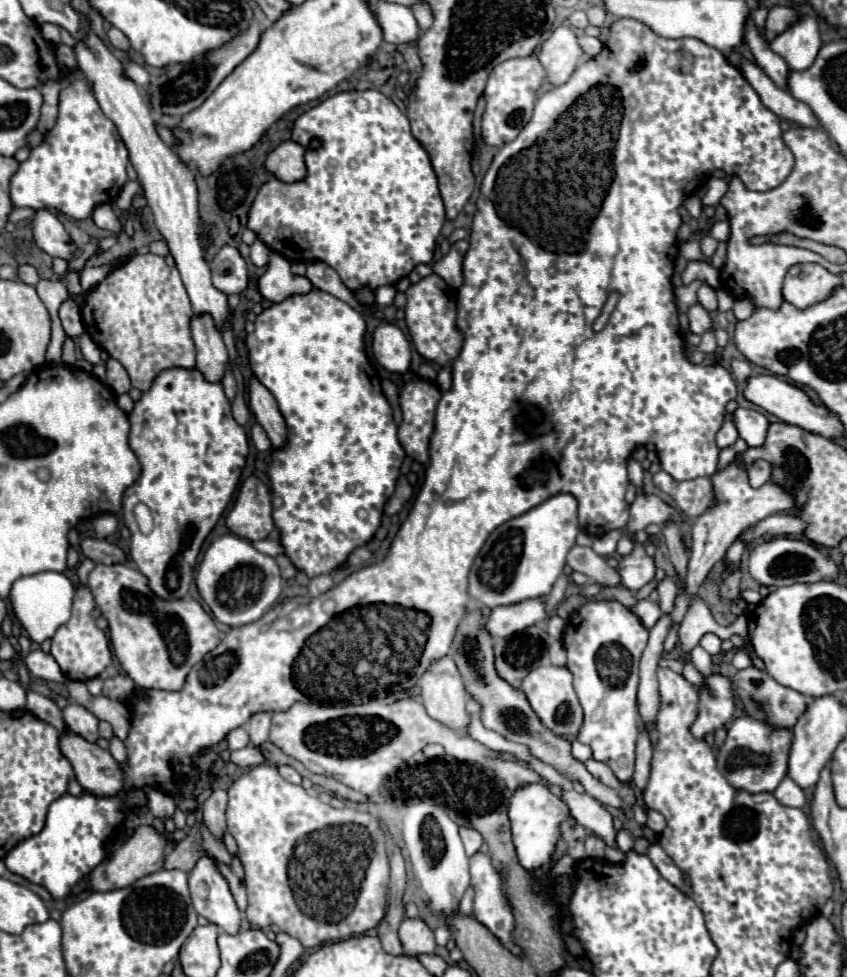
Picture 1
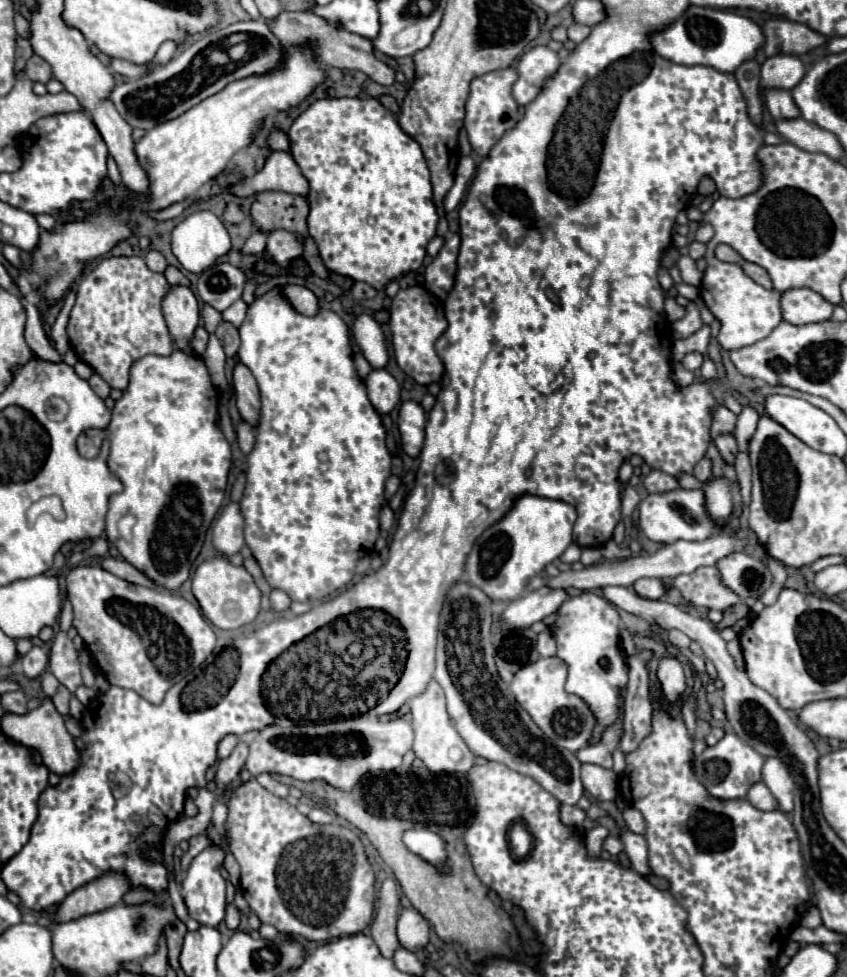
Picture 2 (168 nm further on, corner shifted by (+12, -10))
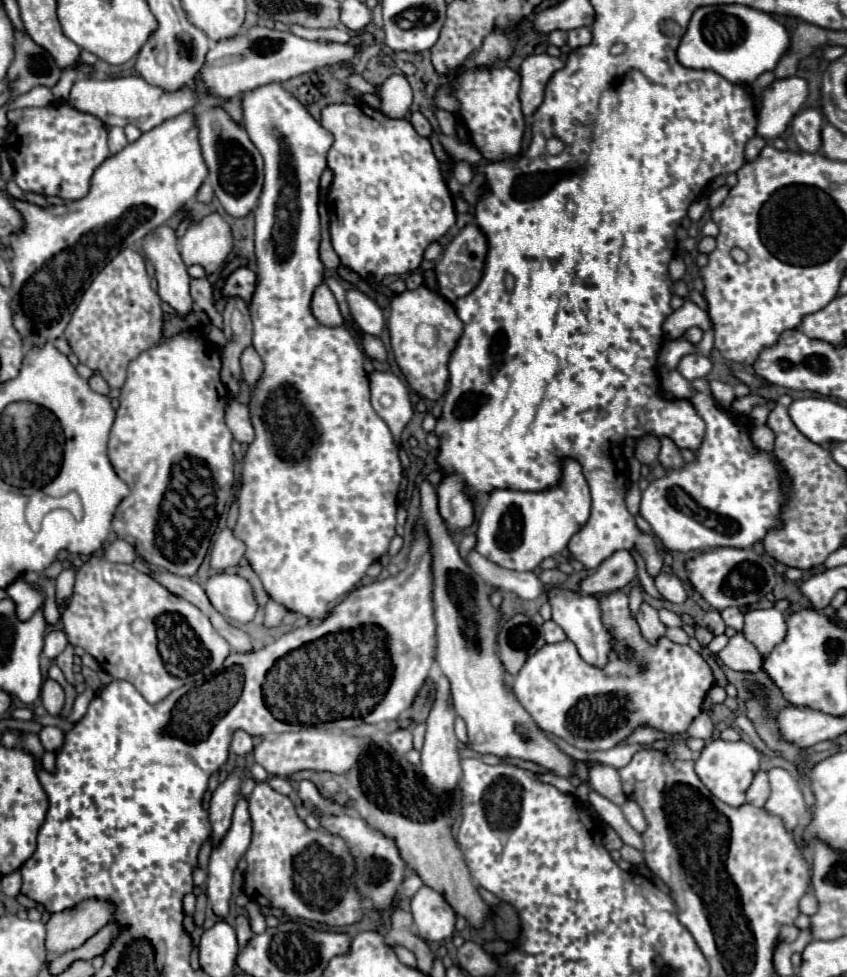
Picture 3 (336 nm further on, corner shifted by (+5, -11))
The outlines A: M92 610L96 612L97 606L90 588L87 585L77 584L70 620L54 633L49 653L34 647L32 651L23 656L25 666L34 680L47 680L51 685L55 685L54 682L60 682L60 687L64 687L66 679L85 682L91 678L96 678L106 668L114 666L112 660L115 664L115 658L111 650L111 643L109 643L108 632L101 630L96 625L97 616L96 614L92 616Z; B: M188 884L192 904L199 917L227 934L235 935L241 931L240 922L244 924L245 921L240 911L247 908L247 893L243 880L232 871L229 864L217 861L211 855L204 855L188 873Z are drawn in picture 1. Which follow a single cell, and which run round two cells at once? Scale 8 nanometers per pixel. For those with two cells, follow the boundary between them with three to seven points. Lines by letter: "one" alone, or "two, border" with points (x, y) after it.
A: two, border (49, 652), (57, 665), (66, 678)
B: two, border (216, 860), (214, 862), (215, 867), (227, 883), (231, 896), (241, 910)

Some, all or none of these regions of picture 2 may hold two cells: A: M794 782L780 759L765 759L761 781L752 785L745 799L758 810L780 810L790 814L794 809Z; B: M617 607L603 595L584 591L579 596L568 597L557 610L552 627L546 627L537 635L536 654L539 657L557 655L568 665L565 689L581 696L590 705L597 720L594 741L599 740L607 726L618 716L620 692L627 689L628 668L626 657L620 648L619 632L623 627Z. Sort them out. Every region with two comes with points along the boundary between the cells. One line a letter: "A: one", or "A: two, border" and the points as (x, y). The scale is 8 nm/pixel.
A: two, border (761, 780), (774, 798), (777, 808)
B: two, border (550, 628), (556, 642), (557, 654)

